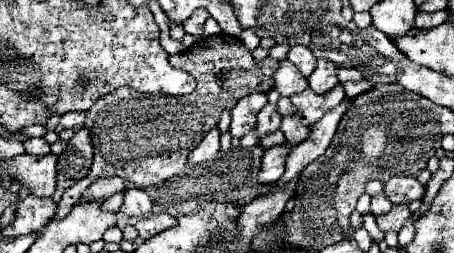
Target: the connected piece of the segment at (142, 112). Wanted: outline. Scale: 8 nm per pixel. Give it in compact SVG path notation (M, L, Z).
M227 34L201 38L187 52L169 56L169 62L173 68L193 74L197 82L193 94L153 96L123 86L109 96L99 98L97 104L87 110L85 118L85 128L89 128L95 148L91 172L75 186L65 190L55 218L69 214L85 188L97 182L97 178L121 176L135 186L153 186L179 174L187 164L189 152L219 122L219 116L225 108L231 110L239 98L251 92L269 92L273 88L273 72L279 64L269 56L261 62L255 62L241 40Z

